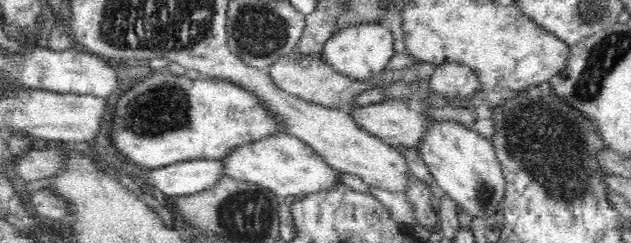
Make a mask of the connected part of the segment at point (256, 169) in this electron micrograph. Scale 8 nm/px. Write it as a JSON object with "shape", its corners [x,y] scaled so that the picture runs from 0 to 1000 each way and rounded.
{"shape":[[[460,551],[428,560],[418,576],[385,605],[374,609],[355,663],[355,716],[382,745],[396,745],[422,770],[444,815],[466,807],[479,815],[485,802],[523,790],[544,757],[539,708],[513,658],[499,609],[485,593],[482,576]]]}

